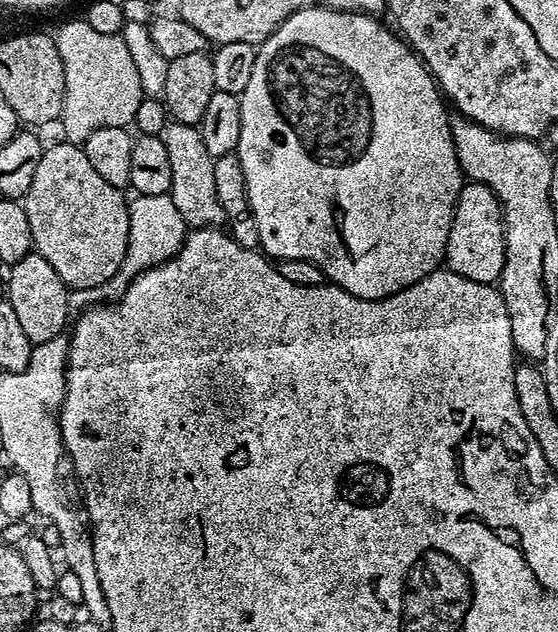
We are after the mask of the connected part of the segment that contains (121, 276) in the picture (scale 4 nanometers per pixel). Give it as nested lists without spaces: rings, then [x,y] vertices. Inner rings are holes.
[[[133,196],[128,201],[128,218],[130,219],[130,235],[126,247],[126,259],[122,267],[104,285],[93,289],[77,289],[74,293],[74,301],[80,307],[92,307],[105,299],[118,299],[128,290],[128,284],[138,274],[144,273],[147,269],[153,269],[156,265],[162,265],[171,259],[179,249],[184,246],[186,226],[182,215],[178,215],[178,207],[174,207],[171,197],[142,197]],[[134,198],[134,199],[133,199]],[[103,297],[108,297],[104,298]],[[101,300],[101,301],[100,301]]]

